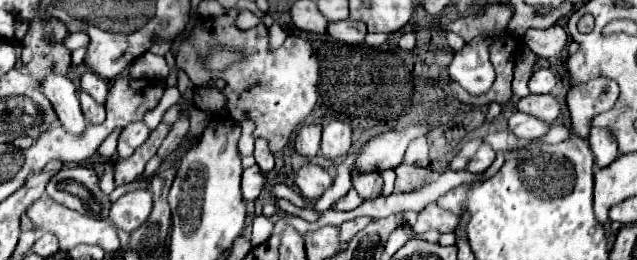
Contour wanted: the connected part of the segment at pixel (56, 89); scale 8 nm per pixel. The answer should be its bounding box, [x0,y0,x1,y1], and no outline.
[42,72,88,134]

